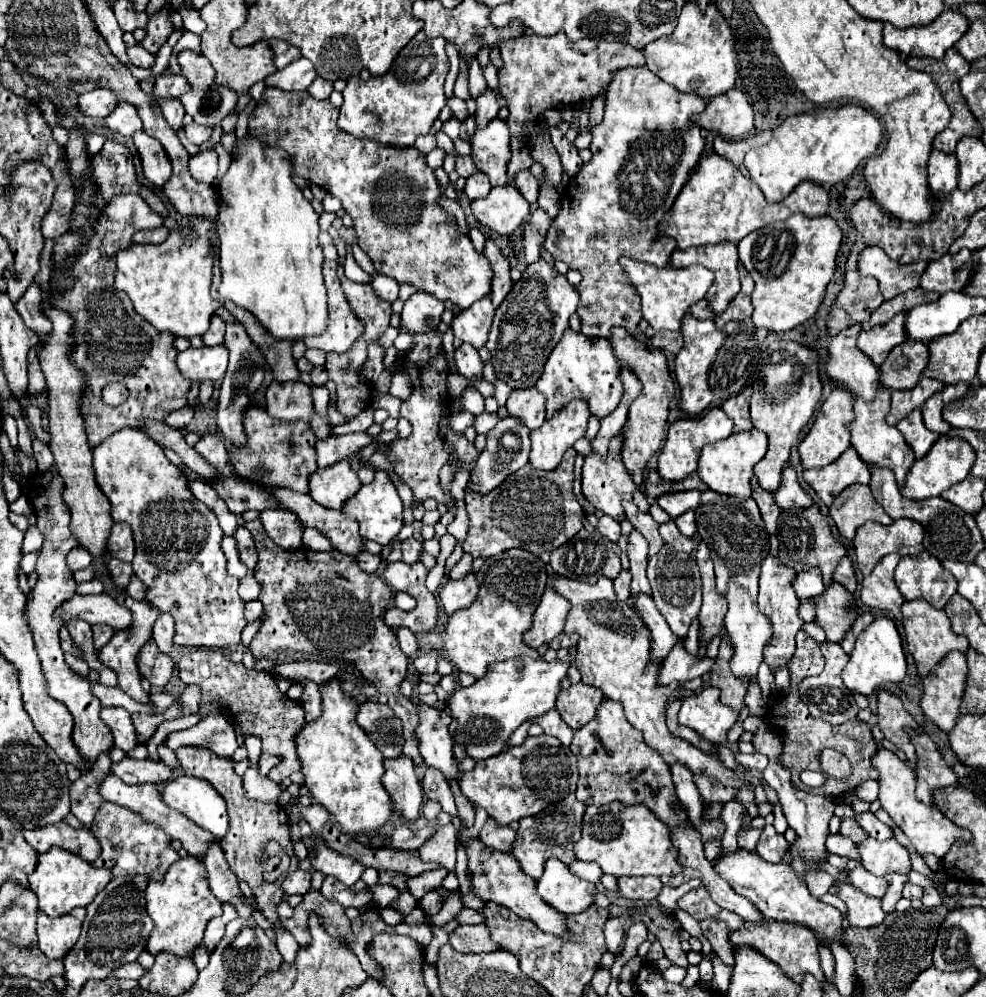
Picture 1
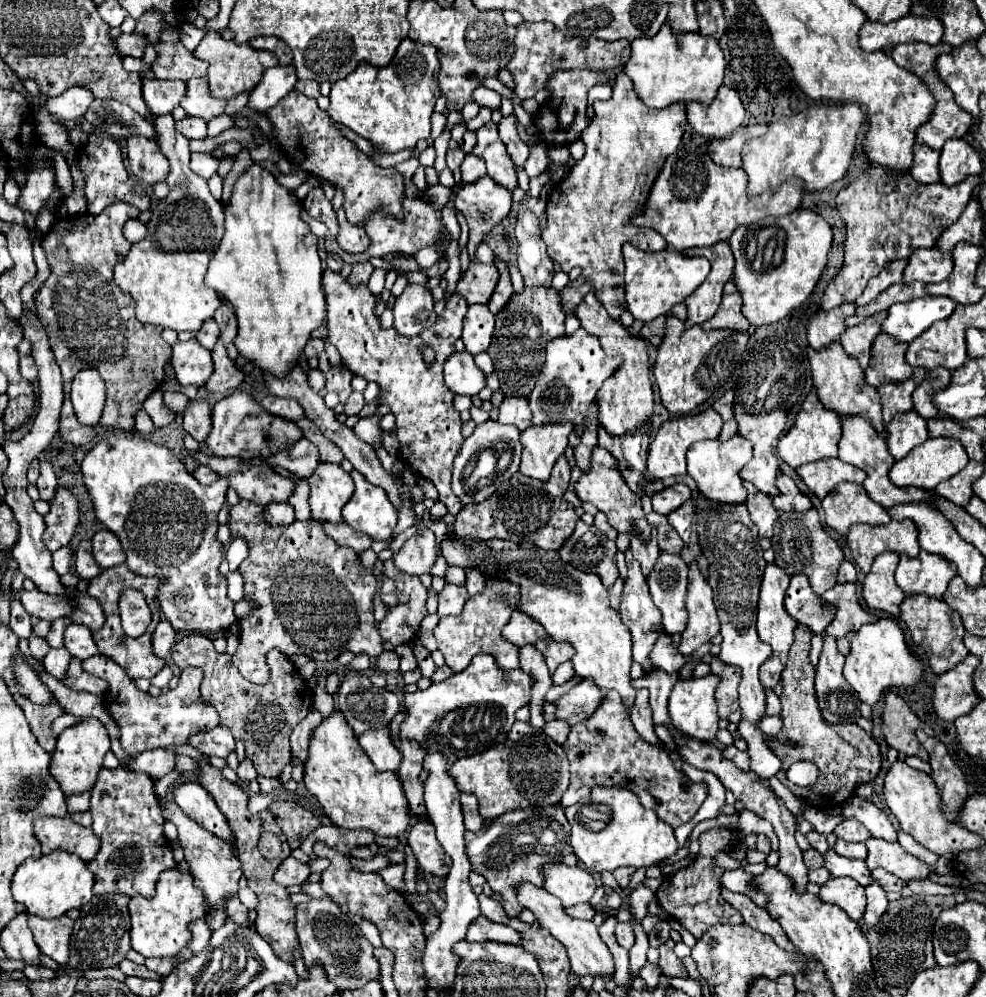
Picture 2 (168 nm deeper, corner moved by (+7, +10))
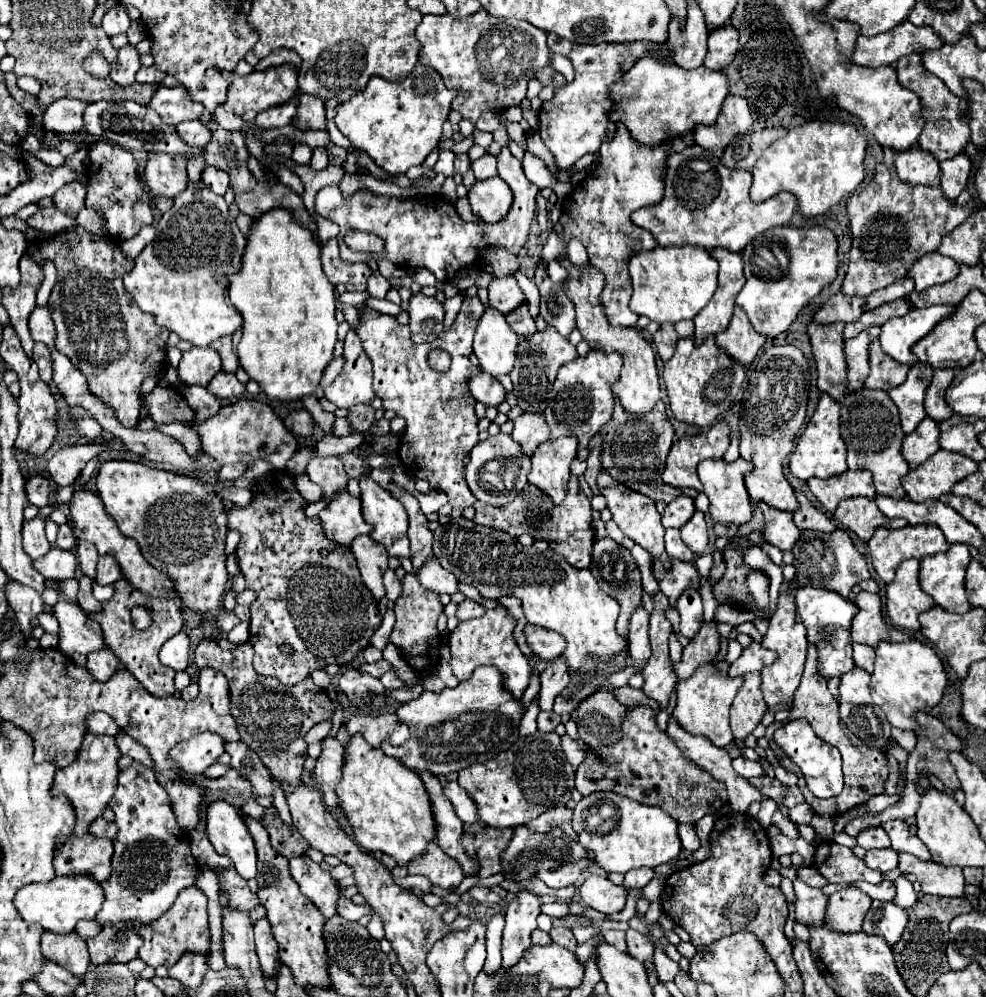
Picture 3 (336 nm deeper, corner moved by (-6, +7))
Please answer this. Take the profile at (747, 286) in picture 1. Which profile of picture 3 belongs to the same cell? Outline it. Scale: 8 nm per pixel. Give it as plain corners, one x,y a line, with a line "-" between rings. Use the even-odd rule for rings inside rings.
740,306
734,308
734,316
730,320
730,326
724,334
716,336
716,344
722,352
730,354
732,362
742,364
742,366
750,366
752,360
756,358
756,354
762,350
766,342
764,334
756,334
752,330
752,324
748,322
746,314
740,310

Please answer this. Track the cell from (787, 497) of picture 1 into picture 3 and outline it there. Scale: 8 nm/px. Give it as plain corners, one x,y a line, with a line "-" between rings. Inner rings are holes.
798,492
796,498
800,502
800,508
794,512
794,524
800,530
818,530
824,534
832,534
836,530
836,524
824,512
816,510
802,492

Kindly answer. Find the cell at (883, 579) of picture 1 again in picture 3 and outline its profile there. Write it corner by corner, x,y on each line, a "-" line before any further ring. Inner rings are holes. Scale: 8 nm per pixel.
908,560
896,570
896,580
886,586
886,612
890,620
906,630
920,630
918,616
934,606
918,582
920,560

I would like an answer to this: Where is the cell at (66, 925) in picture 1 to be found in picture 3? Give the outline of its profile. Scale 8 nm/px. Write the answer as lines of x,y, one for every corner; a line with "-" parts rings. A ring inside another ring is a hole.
44,932
42,942
40,942
40,952
44,960
50,960
66,968
74,976
82,976
90,964
86,942
76,932
66,934
66,936

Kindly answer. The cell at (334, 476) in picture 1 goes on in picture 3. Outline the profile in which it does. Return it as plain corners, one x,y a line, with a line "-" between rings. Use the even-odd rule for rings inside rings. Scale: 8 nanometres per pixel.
340,492
336,500
328,502
328,508
322,510
318,518
326,538
346,548
354,542
356,536
372,532
372,526
368,526
368,522
362,518
360,500
348,492

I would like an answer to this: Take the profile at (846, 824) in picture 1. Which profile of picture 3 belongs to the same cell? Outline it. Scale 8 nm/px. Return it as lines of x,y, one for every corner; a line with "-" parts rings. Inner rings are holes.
868,828
864,832
858,834
858,846
866,848
866,850
872,850
872,848
890,848
890,838
888,834
884,832
884,828

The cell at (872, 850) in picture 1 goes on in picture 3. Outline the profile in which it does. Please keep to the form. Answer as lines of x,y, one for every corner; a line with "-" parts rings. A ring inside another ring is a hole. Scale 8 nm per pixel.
900,854
898,870
902,872
902,876
914,874
922,884
924,894
966,898
962,868
944,868
932,860
924,862
912,854

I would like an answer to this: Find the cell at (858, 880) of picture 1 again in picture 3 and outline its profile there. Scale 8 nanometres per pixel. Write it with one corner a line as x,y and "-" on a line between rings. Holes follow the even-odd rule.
836,842
814,844
812,868
832,884
852,884
856,880
866,880
870,884
882,882
882,874
878,870
868,868
850,848

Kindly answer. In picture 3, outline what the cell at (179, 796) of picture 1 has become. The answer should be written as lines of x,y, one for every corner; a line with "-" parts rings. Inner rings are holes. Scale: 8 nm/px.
212,802
208,806
206,834
218,854
232,858
236,872
250,880
256,876
256,848
246,828
242,812
228,802

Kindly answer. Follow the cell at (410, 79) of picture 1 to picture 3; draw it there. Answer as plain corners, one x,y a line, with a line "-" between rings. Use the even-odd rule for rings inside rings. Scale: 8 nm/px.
418,64
402,82
372,78
360,94
336,106
334,122
350,140
352,148
366,152
376,166
388,174
404,174
410,166
420,166
426,156
438,148
442,124
448,118
454,96
436,70

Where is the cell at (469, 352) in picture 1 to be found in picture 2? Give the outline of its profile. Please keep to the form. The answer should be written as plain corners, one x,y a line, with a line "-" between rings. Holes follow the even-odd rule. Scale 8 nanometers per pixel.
455,351
445,363
445,385
453,393
477,395
485,387
485,373
475,365
471,353

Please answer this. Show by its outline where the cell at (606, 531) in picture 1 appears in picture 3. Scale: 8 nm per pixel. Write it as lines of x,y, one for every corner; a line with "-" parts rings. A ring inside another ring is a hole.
614,520
606,522
606,534
608,534
616,544
620,544
620,546
624,546
624,548
628,548
628,550
634,546
634,542
614,524

